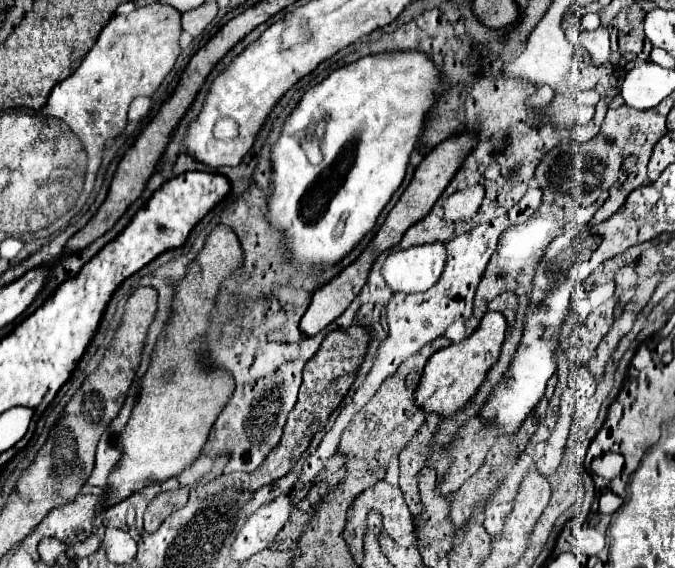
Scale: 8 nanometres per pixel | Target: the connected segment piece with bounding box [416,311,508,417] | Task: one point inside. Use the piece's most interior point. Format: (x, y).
(453, 374)

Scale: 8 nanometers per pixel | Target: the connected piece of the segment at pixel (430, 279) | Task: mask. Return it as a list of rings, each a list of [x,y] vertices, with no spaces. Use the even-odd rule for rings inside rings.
[[[444,243],[418,245],[390,253],[382,265],[382,277],[392,293],[424,293],[440,279],[444,265]]]

